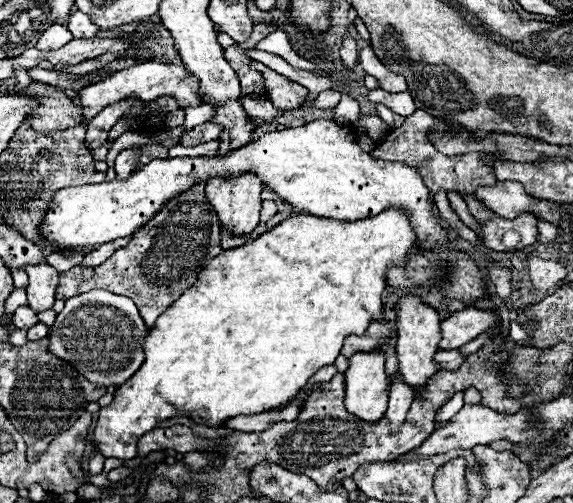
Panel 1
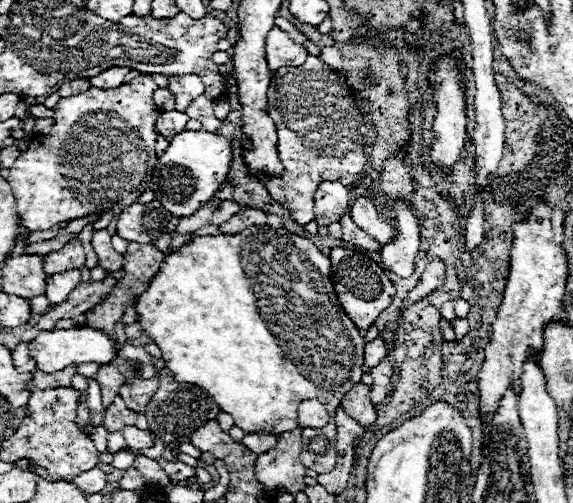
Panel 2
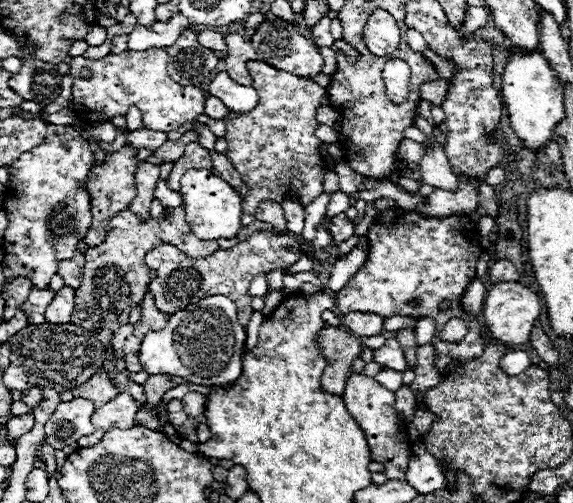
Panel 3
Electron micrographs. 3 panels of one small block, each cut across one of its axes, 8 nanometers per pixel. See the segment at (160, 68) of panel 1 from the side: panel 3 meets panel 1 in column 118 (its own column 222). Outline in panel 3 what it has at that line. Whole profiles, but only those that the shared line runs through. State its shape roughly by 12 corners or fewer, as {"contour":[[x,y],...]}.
{"contour":[[226,72],[214,76],[208,92],[234,112],[258,104],[254,88],[234,82]]}

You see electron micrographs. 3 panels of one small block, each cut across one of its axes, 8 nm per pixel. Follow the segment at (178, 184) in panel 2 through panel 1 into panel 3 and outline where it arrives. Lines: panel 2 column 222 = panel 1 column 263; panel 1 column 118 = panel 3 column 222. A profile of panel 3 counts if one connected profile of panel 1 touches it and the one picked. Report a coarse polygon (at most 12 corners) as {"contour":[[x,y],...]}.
{"contour":[[188,170],[180,194],[200,240],[240,232],[242,198],[210,170]]}

